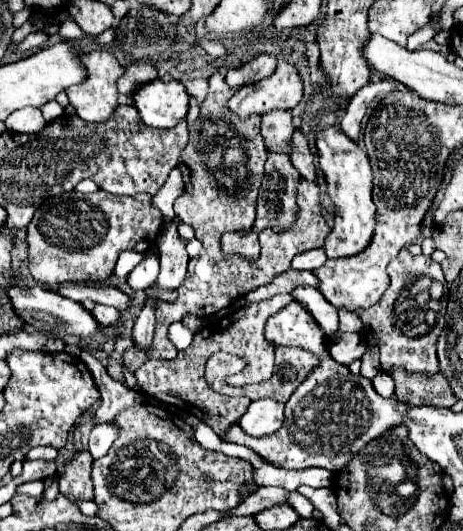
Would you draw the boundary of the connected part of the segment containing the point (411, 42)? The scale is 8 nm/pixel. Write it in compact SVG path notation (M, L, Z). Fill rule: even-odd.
M432 21L428 23L428 25L424 25L422 29L418 29L410 39L408 39L408 45L406 45L406 49L408 51L416 51L420 45L424 45L426 41L430 41L432 37L434 37L434 25L432 25Z

